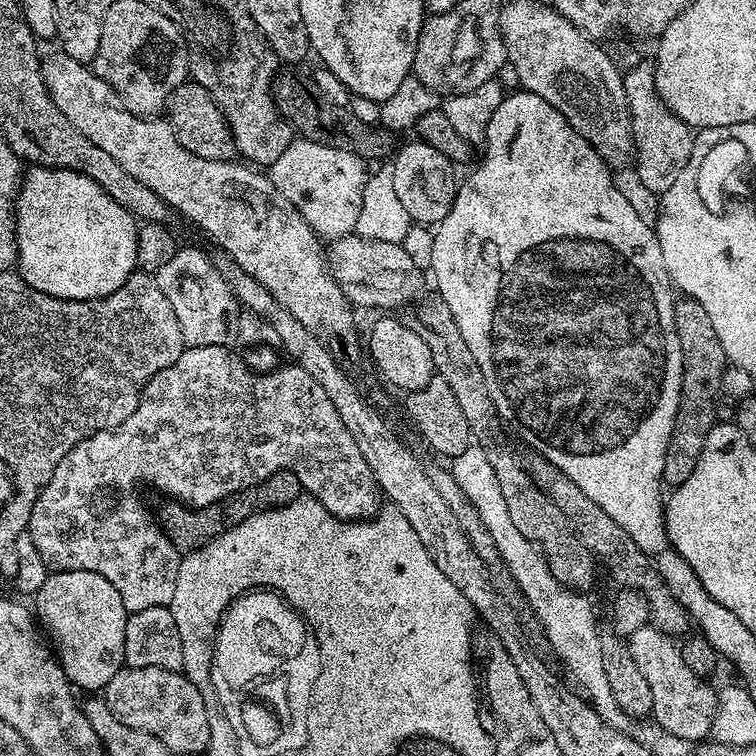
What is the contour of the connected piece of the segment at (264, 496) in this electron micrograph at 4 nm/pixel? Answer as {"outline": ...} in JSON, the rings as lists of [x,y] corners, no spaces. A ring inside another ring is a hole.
{"outline":[[[276,472],[263,484],[257,484],[254,490],[230,496],[227,500],[211,504],[208,508],[193,508],[179,502],[168,502],[168,505],[158,512],[158,523],[177,552],[187,554],[206,546],[211,540],[218,538],[226,530],[238,526],[256,512],[264,512],[267,508],[281,508],[294,502],[301,492],[300,479],[293,472]]]}

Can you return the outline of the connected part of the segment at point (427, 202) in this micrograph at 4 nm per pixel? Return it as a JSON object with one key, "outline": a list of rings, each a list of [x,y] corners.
{"outline":[[[413,139],[411,143],[401,143],[391,157],[390,163],[394,168],[394,193],[412,222],[417,225],[420,223],[435,226],[442,218],[446,218],[446,214],[450,214],[454,206],[458,187],[458,176],[456,180],[455,172],[457,169],[453,161],[448,160],[446,154],[442,154],[434,146],[426,146],[417,139]]]}

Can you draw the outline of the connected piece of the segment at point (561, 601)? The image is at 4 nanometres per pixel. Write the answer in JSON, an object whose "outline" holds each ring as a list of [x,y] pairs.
{"outline":[[[469,446],[462,454],[451,457],[450,471],[458,486],[466,494],[466,498],[478,510],[490,538],[494,538],[494,546],[498,550],[503,567],[508,567],[514,583],[520,587],[522,595],[528,599],[534,615],[540,619],[544,627],[544,636],[550,647],[556,651],[556,656],[572,671],[572,676],[578,683],[584,684],[582,692],[587,701],[596,709],[597,714],[613,728],[627,729],[630,717],[614,702],[614,694],[608,689],[604,655],[600,645],[601,629],[596,628],[596,616],[592,613],[592,604],[587,595],[581,594],[575,588],[567,588],[544,562],[536,545],[522,538],[522,530],[510,522],[510,514],[506,510],[506,498],[502,498],[502,490],[498,490],[498,480],[494,478],[494,466],[490,466],[487,451],[483,447]]]}

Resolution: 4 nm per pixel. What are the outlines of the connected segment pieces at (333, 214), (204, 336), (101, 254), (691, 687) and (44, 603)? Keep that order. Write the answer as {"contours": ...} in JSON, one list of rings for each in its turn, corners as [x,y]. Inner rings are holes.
{"contours":[[[[296,138],[270,166],[270,179],[282,198],[290,201],[302,218],[306,218],[317,236],[335,238],[356,231],[366,179],[364,168],[366,161],[353,152]]],[[[179,247],[174,257],[155,273],[154,279],[162,294],[174,306],[185,347],[227,347],[234,344],[238,334],[240,306],[236,303],[236,297],[230,291],[228,283],[217,271],[215,263],[210,258],[208,260],[202,251]]],[[[39,166],[27,170],[14,201],[19,276],[34,290],[63,300],[114,294],[137,271],[136,217],[81,172]]],[[[647,626],[635,630],[627,637],[628,649],[633,656],[634,666],[642,670],[646,683],[650,686],[652,716],[655,723],[678,738],[700,742],[712,731],[718,692],[715,687],[712,689],[708,685],[709,681],[705,677],[694,674],[694,670],[690,670],[686,662],[682,662],[677,641],[672,641],[670,637],[668,632],[660,632],[654,626]],[[655,656],[660,664],[648,664],[648,660],[654,659]]],[[[90,570],[53,571],[44,579],[42,586],[34,595],[34,612],[54,649],[54,655],[60,661],[66,678],[77,689],[85,688],[88,694],[99,693],[118,670],[125,667],[126,622],[129,612],[122,606],[122,597],[106,578]]]]}

